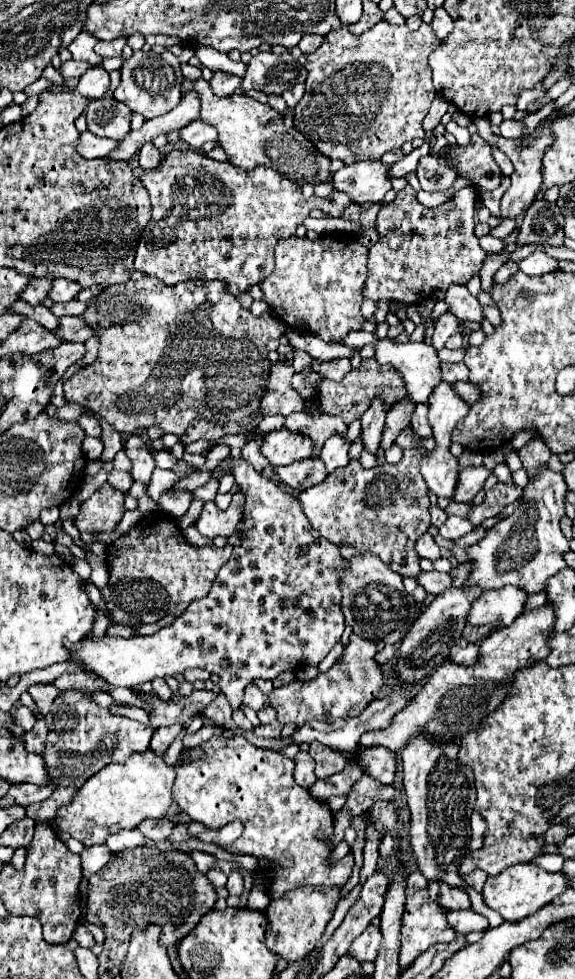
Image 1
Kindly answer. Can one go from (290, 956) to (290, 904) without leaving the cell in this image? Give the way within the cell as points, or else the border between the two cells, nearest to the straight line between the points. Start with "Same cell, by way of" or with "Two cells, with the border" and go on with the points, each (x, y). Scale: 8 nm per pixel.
Same cell, by way of (300, 931)

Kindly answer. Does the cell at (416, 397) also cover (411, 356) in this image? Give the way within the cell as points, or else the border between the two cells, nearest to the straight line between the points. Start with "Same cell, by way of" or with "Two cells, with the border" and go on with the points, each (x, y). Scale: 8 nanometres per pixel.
Same cell, by way of (419, 376)

